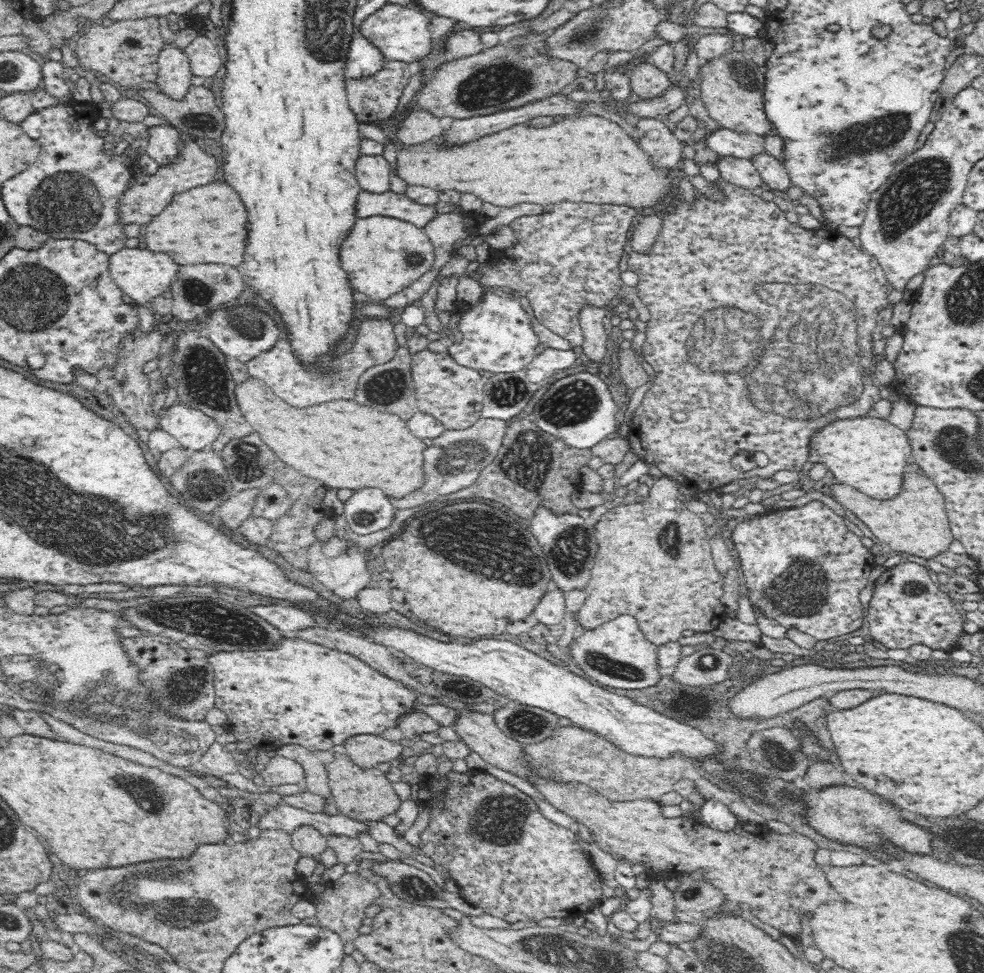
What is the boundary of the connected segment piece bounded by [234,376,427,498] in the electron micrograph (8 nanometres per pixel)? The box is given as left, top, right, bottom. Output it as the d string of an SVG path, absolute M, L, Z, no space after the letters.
M248 376L246 382L236 383L234 391L236 391L236 402L238 407L240 407L240 411L242 411L243 418L246 419L246 423L250 424L250 433L258 432L262 440L270 447L270 450L272 449L277 454L278 459L282 459L286 464L295 467L304 476L322 481L328 488L350 489L354 491L362 490L362 488L380 488L386 496L402 498L421 489L425 479L427 479L427 476L423 476L424 453L422 453L423 450L426 450L426 444L422 442L421 438L416 438L416 436L410 434L406 422L398 415L384 411L378 412L378 410L372 410L370 406L360 406L354 400L334 400L334 402L326 402L326 404L320 404L320 406L314 406L314 408L292 408L284 400L274 396L272 390L264 382L254 380L251 376Z

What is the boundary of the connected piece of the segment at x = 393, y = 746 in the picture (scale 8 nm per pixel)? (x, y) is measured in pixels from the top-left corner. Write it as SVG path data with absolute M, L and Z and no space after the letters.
M358 734L344 744L346 754L360 768L377 767L380 763L392 762L401 755L403 746L381 735Z

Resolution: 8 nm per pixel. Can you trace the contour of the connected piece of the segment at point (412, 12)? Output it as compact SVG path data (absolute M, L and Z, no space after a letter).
M388 3L379 8L374 14L370 14L360 24L360 33L372 41L374 47L378 47L387 60L414 62L428 56L433 48L434 37L428 31L430 15L419 8L412 9L400 4Z

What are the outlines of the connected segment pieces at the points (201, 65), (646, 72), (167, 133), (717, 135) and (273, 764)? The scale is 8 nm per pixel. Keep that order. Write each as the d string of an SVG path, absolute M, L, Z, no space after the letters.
M202 35L184 49L189 57L189 67L194 76L203 76L210 81L210 78L218 72L224 60L216 47L217 44L218 41Z
M642 62L630 72L630 90L637 100L652 100L662 96L675 80L651 62Z
M155 125L147 128L145 152L159 166L174 164L174 154L180 154L184 141L180 139L180 130L168 125Z
M721 128L706 136L706 145L720 156L732 156L742 159L754 159L756 154L765 152L762 137L756 134L739 133L728 128Z
M279 755L272 758L260 773L263 777L263 784L270 787L281 784L303 785L305 780L304 767L291 758Z

